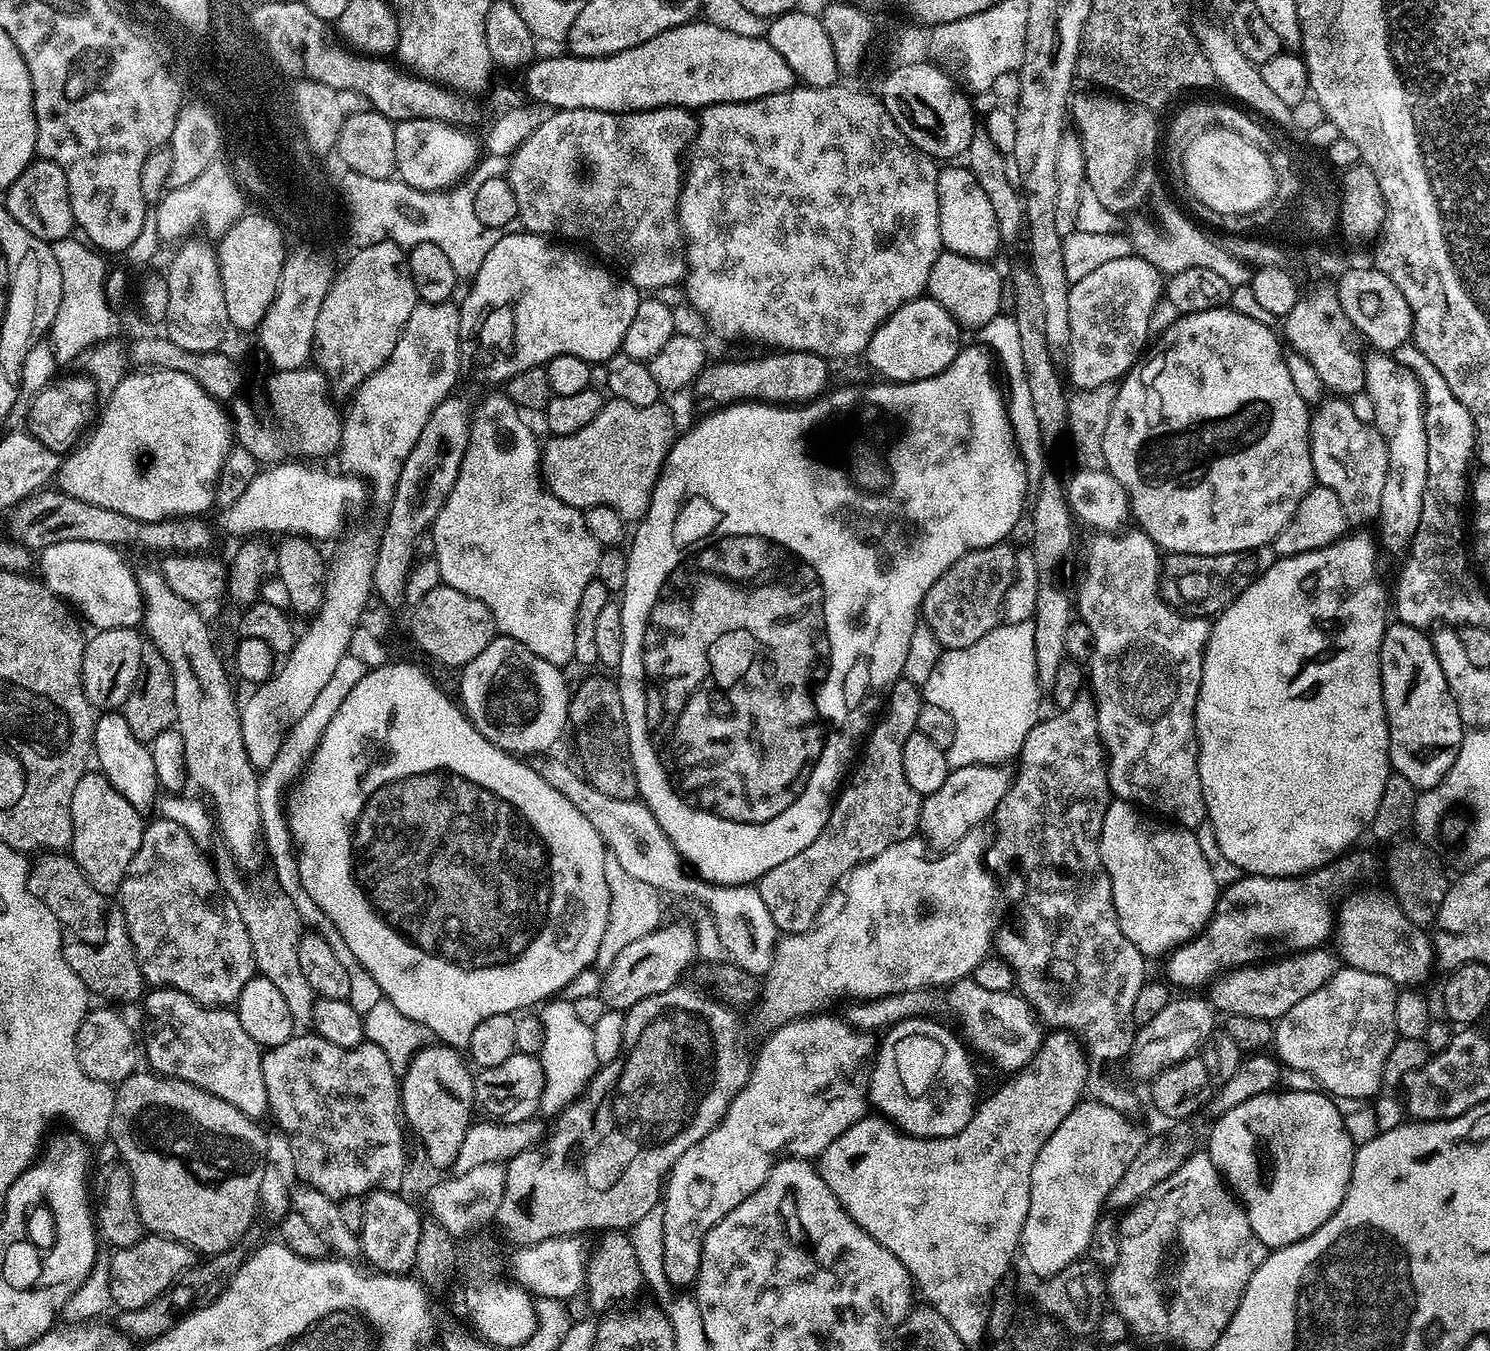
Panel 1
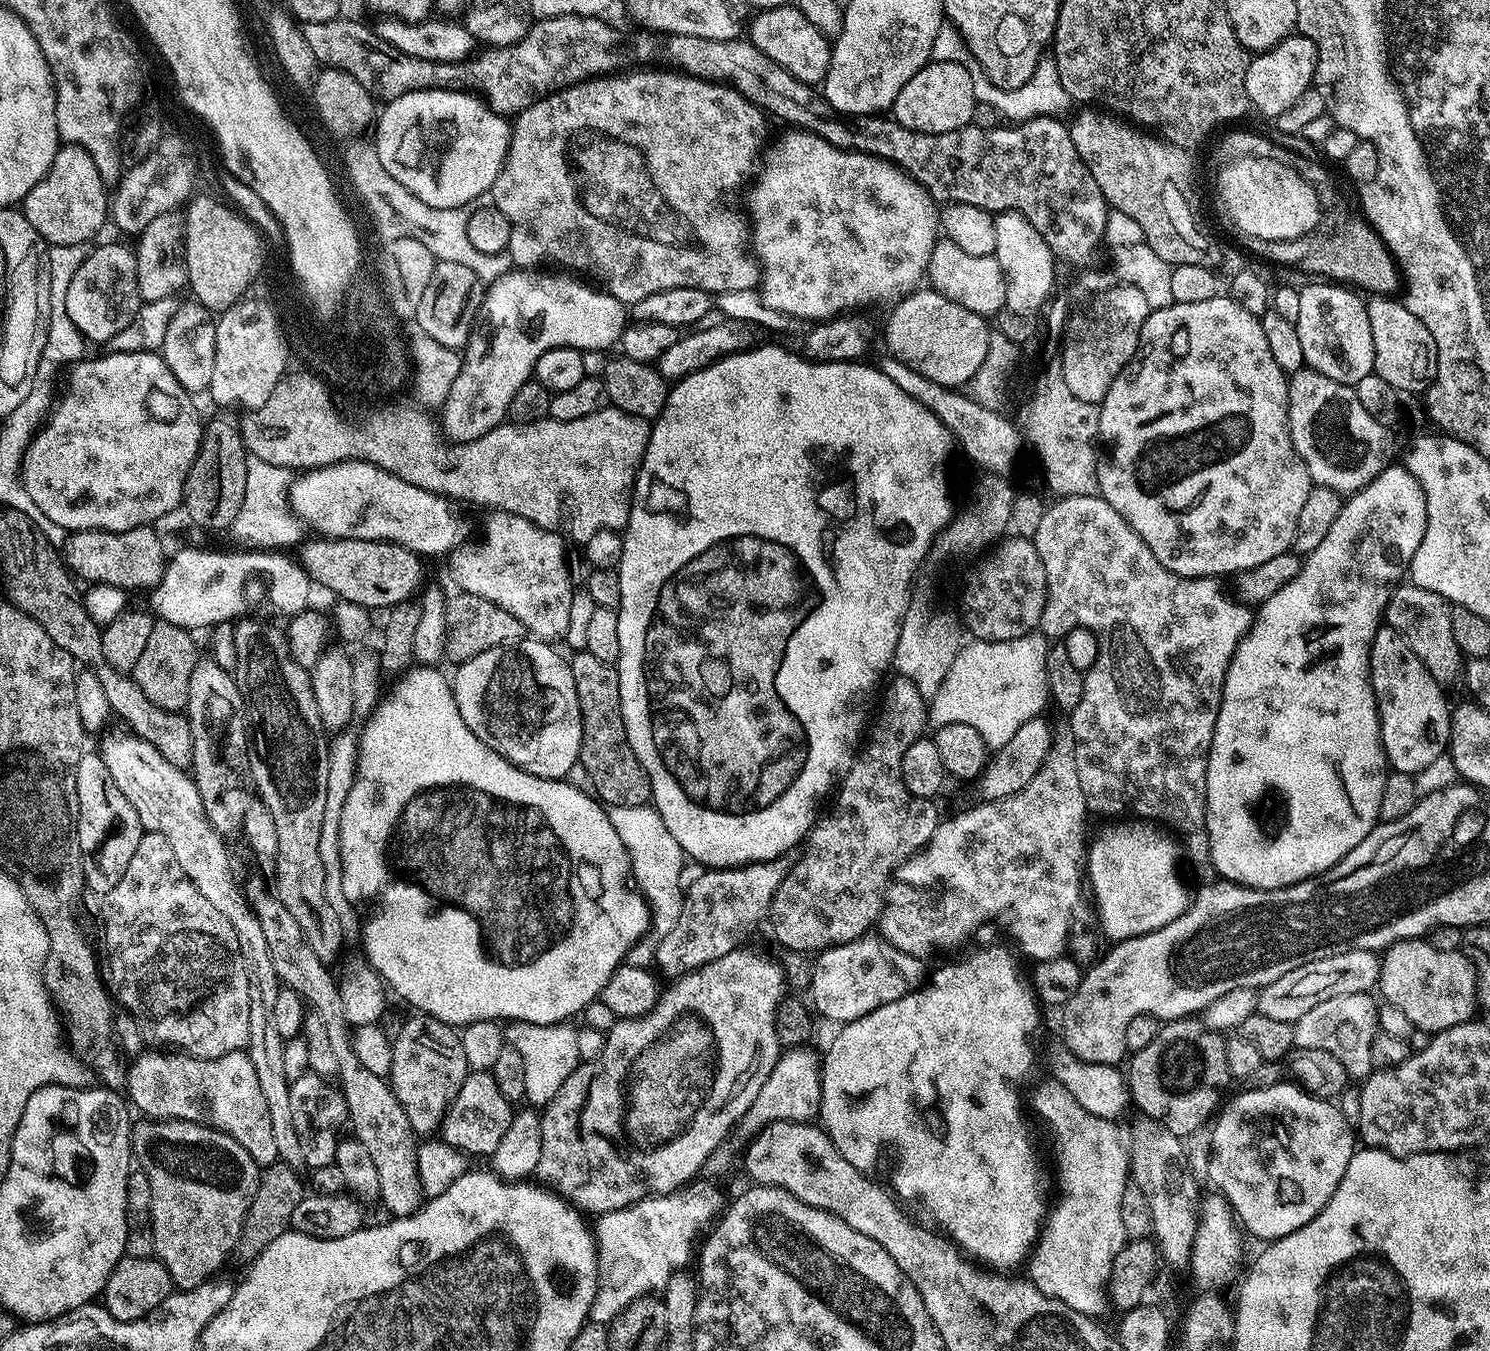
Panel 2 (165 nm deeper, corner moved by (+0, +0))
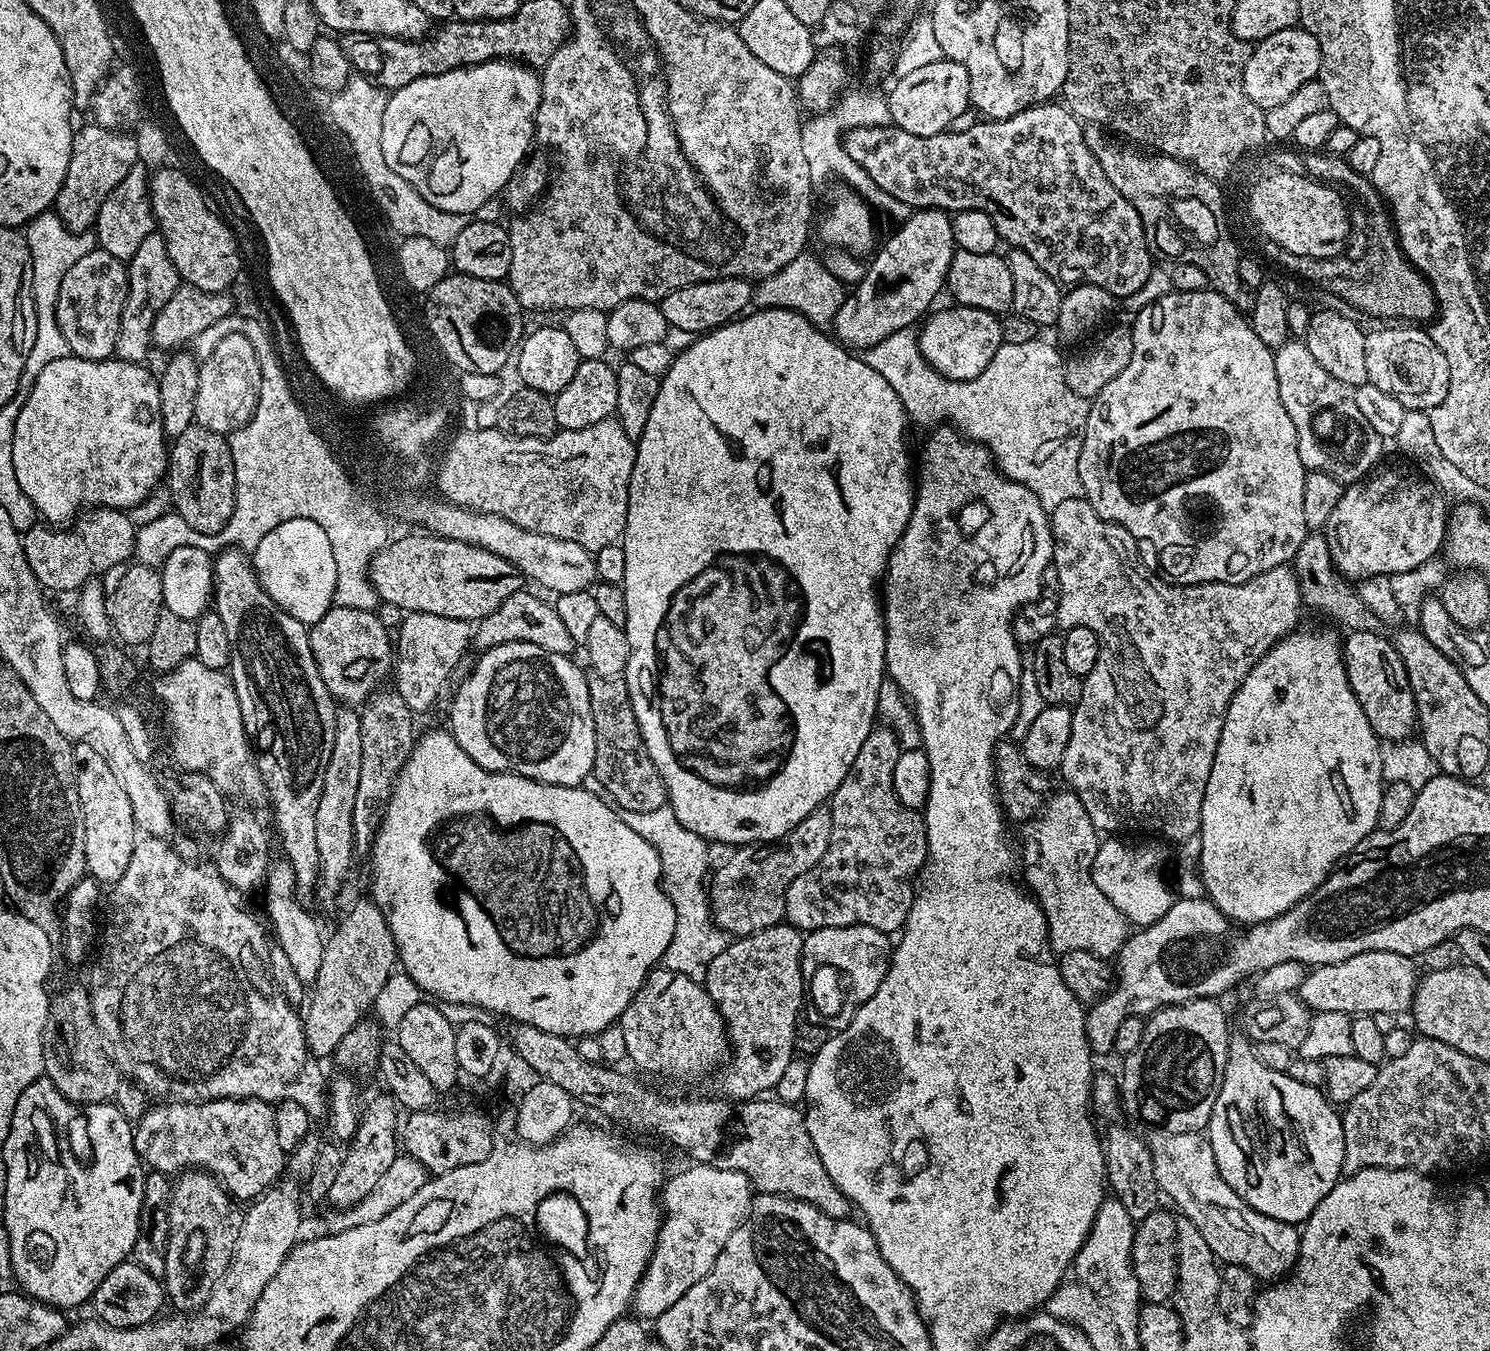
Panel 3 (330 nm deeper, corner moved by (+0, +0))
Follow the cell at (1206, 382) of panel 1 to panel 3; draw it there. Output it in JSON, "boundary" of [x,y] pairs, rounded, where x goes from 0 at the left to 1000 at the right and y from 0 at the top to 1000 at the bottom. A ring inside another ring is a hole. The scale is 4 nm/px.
{"boundary":[[[786,215],[781,220],[777,221],[772,226],[762,232],[762,238],[758,240],[760,244],[760,261],[758,262],[758,268],[756,268],[756,274],[753,274],[753,277],[750,277],[750,280],[747,280],[746,283],[742,283],[742,286],[740,286],[740,289],[734,294],[732,294],[730,301],[730,309],[729,309],[729,318],[728,319],[728,326],[726,327],[726,333],[722,344],[723,345],[723,355],[728,360],[726,367],[730,370],[730,374],[744,388],[748,388],[752,392],[754,391],[760,397],[763,397],[765,400],[771,400],[776,406],[784,406],[784,426],[783,429],[788,432],[811,432],[817,429],[817,431],[823,431],[823,432],[833,432],[839,428],[842,428],[844,425],[847,425],[850,422],[855,422],[855,419],[858,417],[864,417],[870,412],[871,404],[874,404],[874,401],[878,397],[879,392],[877,389],[877,383],[874,380],[874,360],[875,359],[875,353],[877,347],[874,339],[871,336],[871,324],[868,318],[868,312],[866,309],[866,306],[863,306],[863,301],[860,301],[860,292],[859,291],[859,283],[858,283],[858,277],[855,277],[855,261],[854,258],[850,256],[850,253],[846,253],[844,247],[842,247],[838,235],[833,231],[832,228],[828,226],[823,221],[820,221],[820,218],[813,215],[807,216],[790,216]]]}

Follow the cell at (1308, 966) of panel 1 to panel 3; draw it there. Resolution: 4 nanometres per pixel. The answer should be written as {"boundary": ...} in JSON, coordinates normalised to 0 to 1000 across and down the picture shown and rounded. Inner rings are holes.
{"boundary":[[[915,705],[897,714],[881,716],[873,727],[871,736],[877,745],[885,749],[904,749],[920,751],[921,749],[944,750],[950,735],[952,719],[948,708],[935,705]]]}

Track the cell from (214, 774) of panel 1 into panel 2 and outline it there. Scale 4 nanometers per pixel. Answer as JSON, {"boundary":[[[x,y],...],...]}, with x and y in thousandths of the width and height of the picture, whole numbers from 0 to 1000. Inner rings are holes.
{"boundary":[[[169,650],[164,652],[164,663],[166,670],[171,675],[171,678],[176,684],[176,688],[178,691],[178,695],[181,704],[181,709],[183,710],[185,720],[187,721],[189,728],[195,732],[197,732],[202,737],[205,742],[210,748],[210,750],[215,756],[218,757],[219,765],[221,766],[221,775],[223,776],[224,783],[227,787],[227,805],[231,809],[231,815],[234,816],[233,831],[236,832],[238,842],[244,848],[246,848],[246,853],[249,855],[249,859],[252,861],[252,865],[254,866],[254,877],[256,879],[254,884],[254,890],[258,890],[263,896],[264,901],[277,900],[283,893],[285,887],[285,882],[282,879],[282,867],[281,866],[281,842],[278,836],[275,833],[275,830],[272,828],[272,822],[267,816],[267,813],[263,809],[263,803],[258,797],[246,792],[243,786],[240,786],[240,780],[238,779],[236,767],[236,760],[231,752],[231,745],[230,744],[229,734],[226,723],[223,723],[223,718],[215,709],[211,708],[211,703],[209,703],[208,699],[205,697],[203,688],[200,686],[195,674],[186,665],[185,660],[178,660],[177,653],[174,650]]]}

